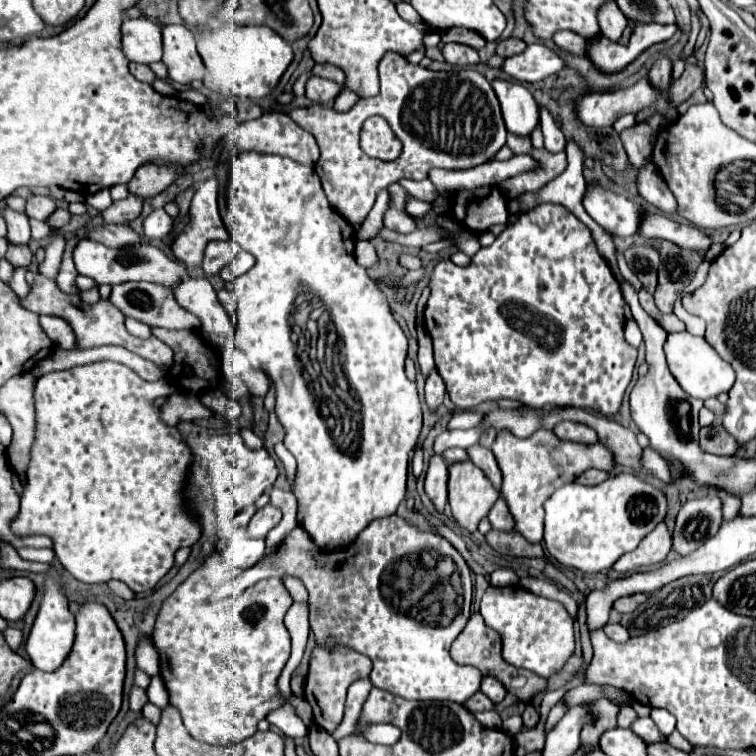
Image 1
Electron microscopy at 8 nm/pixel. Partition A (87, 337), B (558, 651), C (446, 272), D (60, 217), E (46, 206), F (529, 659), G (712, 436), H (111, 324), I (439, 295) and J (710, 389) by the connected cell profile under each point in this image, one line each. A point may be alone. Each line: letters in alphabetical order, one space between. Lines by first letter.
A H
B F
C I
D
E
G
J

